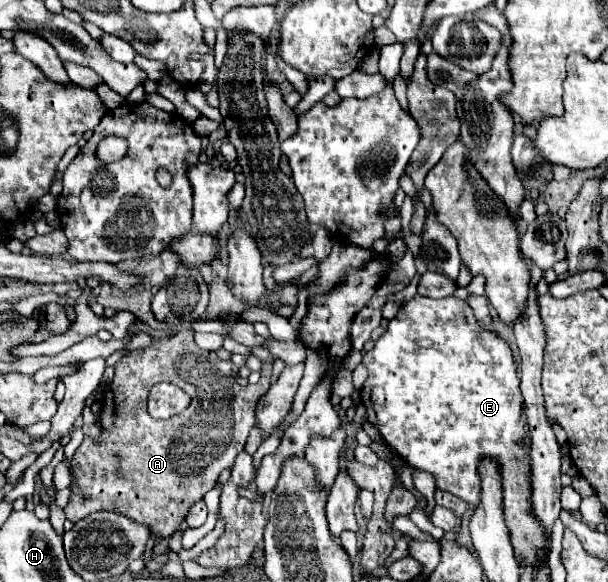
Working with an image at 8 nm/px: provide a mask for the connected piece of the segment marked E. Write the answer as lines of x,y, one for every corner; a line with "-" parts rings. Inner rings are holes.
415,296
409,302
405,302
399,312
395,314
395,318
389,320
387,330
381,334
381,338
375,342
375,346
369,352
363,352
363,366
367,368
367,380
361,388
361,402
367,408
367,420
379,428
383,440
413,468
421,468
427,470
435,476
437,480
437,488
451,492
459,498
463,498
465,502
469,502
471,506
477,506
479,498
481,498
481,480
477,476
477,458
481,456
491,456
501,464
503,470
503,490
505,490
505,520
511,532
511,542
515,548
515,556
519,562
523,564
533,564
537,566
537,560
543,556
545,548
543,548
543,528
537,524
537,520
531,518
531,500
529,500
529,492
531,492
531,480
529,480
529,444
527,444
527,424
523,420
523,396
521,396
521,388
519,388
519,378
517,378
517,370
515,370
515,362
513,362
513,354
509,344
495,332
487,332
479,326
471,306
455,296
447,296
441,300
435,298
427,298
427,296

